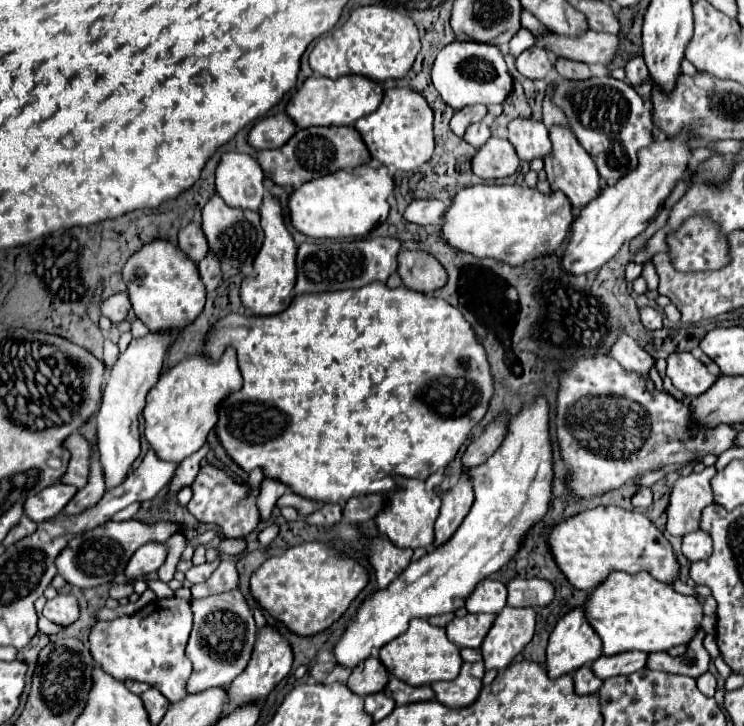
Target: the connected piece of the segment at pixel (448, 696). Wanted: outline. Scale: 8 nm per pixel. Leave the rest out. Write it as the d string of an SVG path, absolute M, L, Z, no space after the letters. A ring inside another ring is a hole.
M465 662L459 676L451 682L433 682L431 688L435 692L435 698L447 706L447 708L465 708L473 704L481 692L485 666L483 662L469 664Z

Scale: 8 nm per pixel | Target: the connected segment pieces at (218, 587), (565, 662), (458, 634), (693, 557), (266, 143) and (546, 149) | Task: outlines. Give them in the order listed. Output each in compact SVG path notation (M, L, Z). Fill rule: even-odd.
M223 560L207 582L195 584L191 588L191 594L193 594L193 598L205 598L205 596L211 596L211 594L231 592L231 590L237 588L237 582L239 582L239 576L237 576L237 570L235 570L235 562Z
M579 606L567 612L549 636L545 660L547 676L559 678L563 674L571 674L577 668L591 664L601 654L599 636L591 630L591 626L587 626L583 608Z
M467 614L463 618L453 618L445 630L447 638L461 648L479 648L487 636L495 614Z
M701 530L697 532L691 532L691 534L685 534L683 536L683 544L681 544L681 552L683 556L689 560L689 562L697 562L697 560L707 560L713 552L713 546L711 546L711 538L709 534L703 534Z
M281 112L281 114L273 114L267 118L261 118L249 132L249 144L257 150L265 150L265 148L279 148L283 146L293 134L297 132L295 122L291 122L291 118Z
M533 118L513 120L509 124L509 142L525 162L531 162L533 158L545 158L551 152L551 140L545 124Z

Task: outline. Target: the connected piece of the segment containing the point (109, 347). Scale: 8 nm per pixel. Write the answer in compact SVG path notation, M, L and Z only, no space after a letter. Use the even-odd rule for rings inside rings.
M105 342L105 352L103 352L103 364L105 364L105 374L109 374L109 370L111 370L111 366L115 364L115 360L117 360L117 356L119 356L119 350L117 350L117 344L113 344L113 342Z

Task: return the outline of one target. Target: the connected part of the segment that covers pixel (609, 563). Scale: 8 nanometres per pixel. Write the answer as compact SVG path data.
M597 506L561 520L547 534L547 544L565 578L585 592L593 590L597 582L603 582L611 570L627 574L645 570L661 582L673 582L679 576L679 564L667 538L647 516L619 506Z

